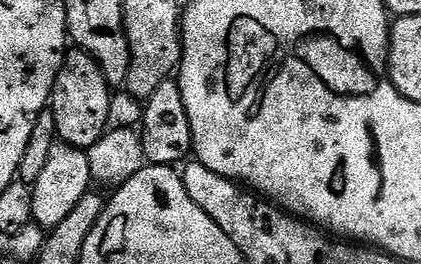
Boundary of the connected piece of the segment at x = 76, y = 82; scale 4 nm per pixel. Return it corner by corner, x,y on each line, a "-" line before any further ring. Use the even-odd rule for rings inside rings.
83,50
69,51
54,81
48,110
55,116
57,137
76,148
88,151
108,130
108,110
112,88
104,80
101,68

